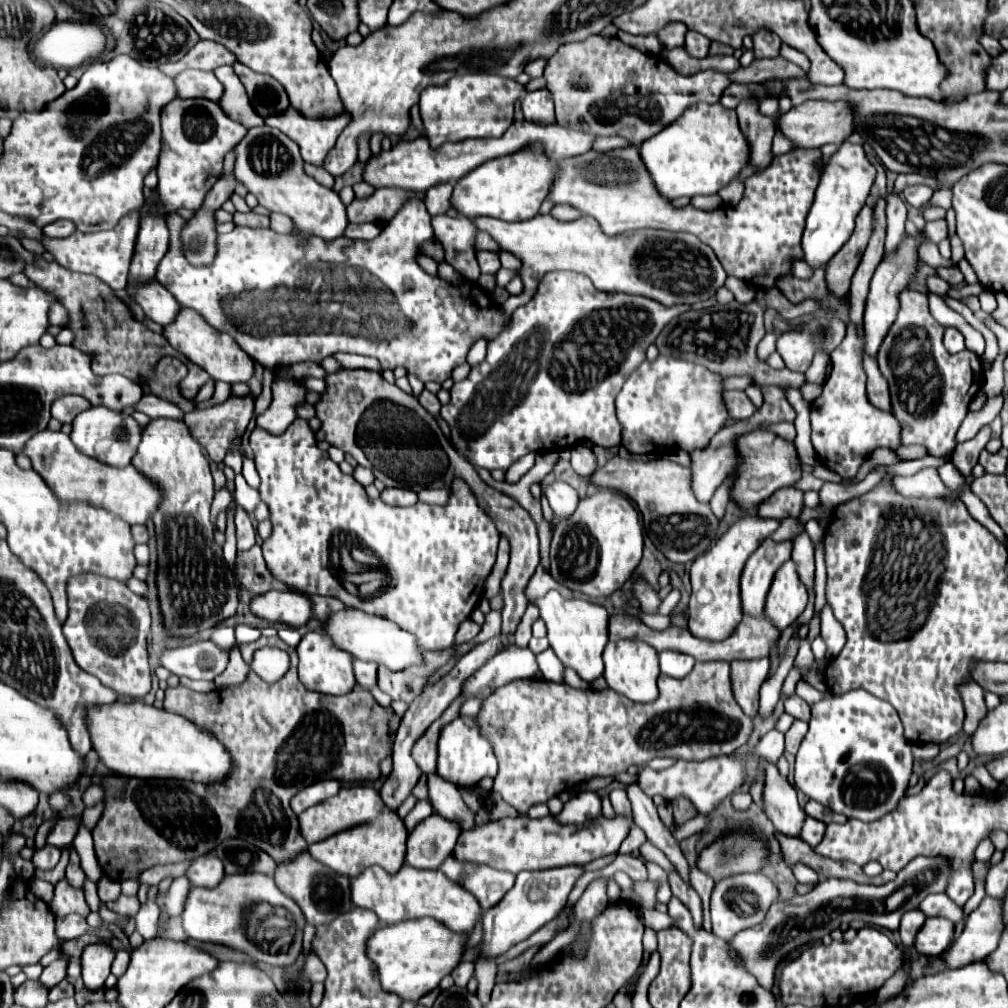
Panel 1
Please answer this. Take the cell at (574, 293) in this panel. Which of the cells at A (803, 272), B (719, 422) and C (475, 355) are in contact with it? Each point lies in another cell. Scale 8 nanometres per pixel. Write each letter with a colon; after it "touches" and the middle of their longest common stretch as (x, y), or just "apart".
A: apart
B: touches (617, 395)
C: touches (484, 356)

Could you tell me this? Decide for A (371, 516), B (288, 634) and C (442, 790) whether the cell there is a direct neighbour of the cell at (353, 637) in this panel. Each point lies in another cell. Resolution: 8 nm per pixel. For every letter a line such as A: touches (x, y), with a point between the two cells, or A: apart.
A: touches (391, 622)
B: apart
C: apart

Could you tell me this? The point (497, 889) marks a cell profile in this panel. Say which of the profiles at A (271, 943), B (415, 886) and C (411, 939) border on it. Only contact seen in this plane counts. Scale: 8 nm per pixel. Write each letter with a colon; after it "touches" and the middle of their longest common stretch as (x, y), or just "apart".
A: apart
B: touches (463, 888)
C: apart

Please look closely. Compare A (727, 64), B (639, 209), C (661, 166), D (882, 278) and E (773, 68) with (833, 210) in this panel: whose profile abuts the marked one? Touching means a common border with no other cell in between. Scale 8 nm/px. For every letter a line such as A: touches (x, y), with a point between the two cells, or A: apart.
A: apart
B: touches (807, 215)
C: apart
D: apart
E: apart

